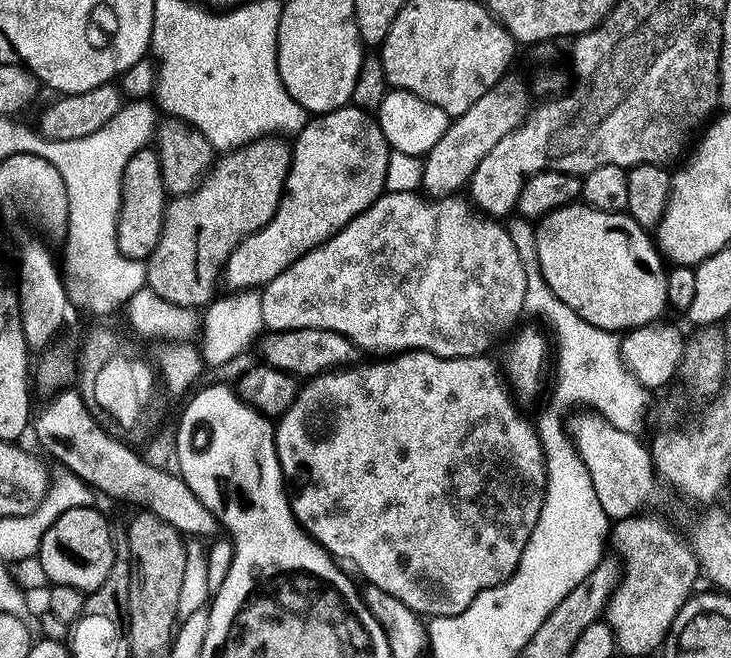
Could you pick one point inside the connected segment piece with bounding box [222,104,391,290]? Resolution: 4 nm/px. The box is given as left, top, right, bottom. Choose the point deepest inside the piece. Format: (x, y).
(338, 169)

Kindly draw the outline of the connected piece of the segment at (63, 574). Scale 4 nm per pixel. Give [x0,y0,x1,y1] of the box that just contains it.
[38,508,116,594]

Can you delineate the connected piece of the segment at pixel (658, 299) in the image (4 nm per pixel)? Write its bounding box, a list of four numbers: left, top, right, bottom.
[535,202,669,334]

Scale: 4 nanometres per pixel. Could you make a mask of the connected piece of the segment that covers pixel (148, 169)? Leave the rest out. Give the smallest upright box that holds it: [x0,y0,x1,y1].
[117,146,170,261]

